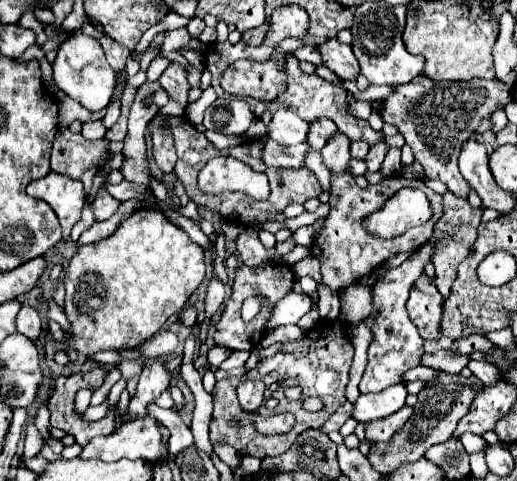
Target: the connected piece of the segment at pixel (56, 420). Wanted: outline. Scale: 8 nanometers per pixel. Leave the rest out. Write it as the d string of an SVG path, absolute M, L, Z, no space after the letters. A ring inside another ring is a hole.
M94 367L94 369L88 371L88 373L60 375L60 377L54 381L54 385L52 385L52 395L50 395L50 399L48 399L48 407L50 407L50 413L52 413L52 415L50 415L50 425L52 425L52 427L58 427L58 429L62 429L62 431L66 431L68 435L72 435L72 437L76 439L76 443L83 447L89 443L92 437L96 437L96 435L110 435L110 433L116 429L116 411L114 411L114 407L110 407L108 413L106 413L102 419L98 419L98 421L86 421L84 415L80 415L80 413L76 411L76 407L74 407L77 392L80 391L80 389L90 389L90 391L100 389L100 385L104 383L106 375L108 375L108 369L104 369L104 367Z

